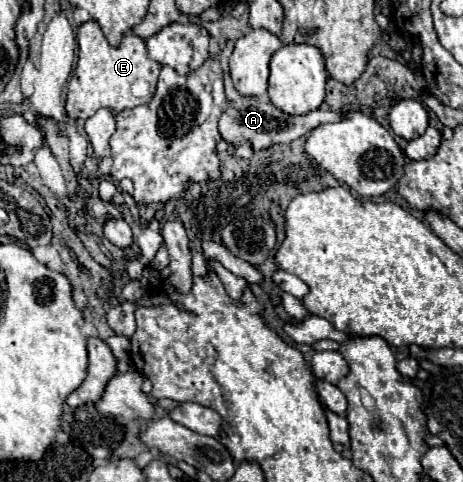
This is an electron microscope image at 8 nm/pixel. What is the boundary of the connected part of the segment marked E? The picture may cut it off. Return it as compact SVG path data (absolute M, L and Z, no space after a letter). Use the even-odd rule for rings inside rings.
M94 20L78 26L78 64L68 82L66 112L74 120L88 120L98 108L110 108L112 112L122 112L126 108L136 108L148 104L156 92L156 80L160 74L160 64L150 60L146 44L134 32L126 32L118 46L110 46L104 38L100 26Z

